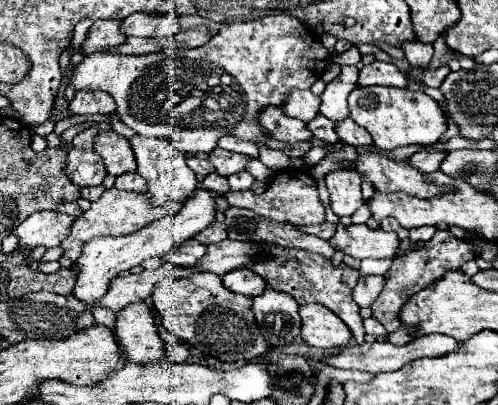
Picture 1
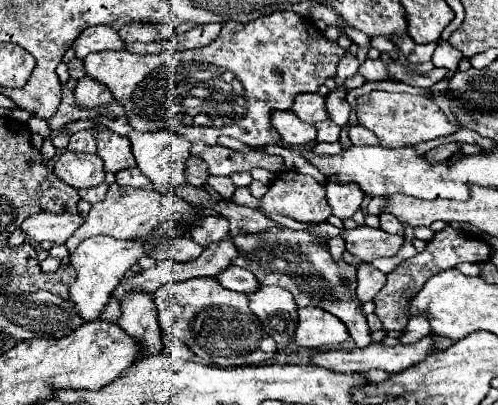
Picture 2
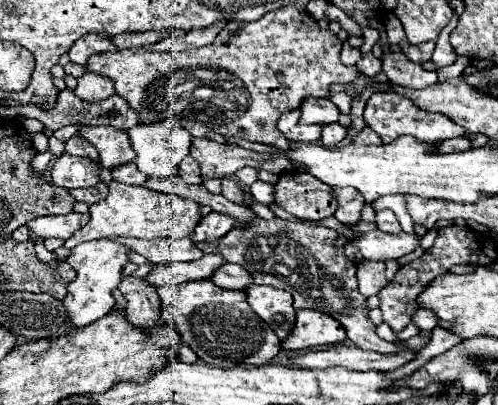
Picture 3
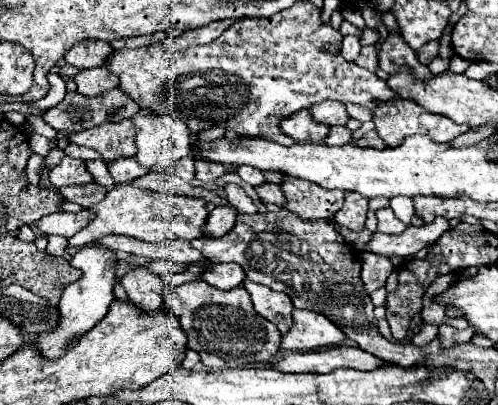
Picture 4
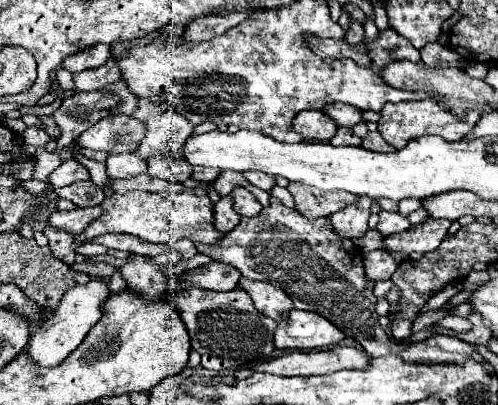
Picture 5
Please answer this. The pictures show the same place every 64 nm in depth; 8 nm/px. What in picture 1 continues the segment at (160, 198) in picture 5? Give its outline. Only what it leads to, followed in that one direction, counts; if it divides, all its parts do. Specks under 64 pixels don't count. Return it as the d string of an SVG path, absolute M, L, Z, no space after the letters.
M110 188L96 202L92 202L90 208L86 212L82 212L82 216L78 216L72 222L70 234L62 240L60 248L64 250L64 258L74 262L74 260L80 258L82 246L88 240L92 240L96 236L126 236L126 234L132 234L132 232L140 230L142 226L146 226L154 220L178 214L180 208L182 208L180 202L166 202L164 206L154 206L146 194L136 194L136 192L124 192L124 190L118 190L118 188Z

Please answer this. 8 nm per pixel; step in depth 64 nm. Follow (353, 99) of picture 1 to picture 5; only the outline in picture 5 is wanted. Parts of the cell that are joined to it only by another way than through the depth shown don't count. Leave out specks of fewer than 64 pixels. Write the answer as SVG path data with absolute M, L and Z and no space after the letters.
M424 98L420 102L396 102L396 104L386 104L380 110L380 120L378 120L378 132L384 136L384 140L388 144L392 144L396 150L404 148L404 144L408 144L408 140L424 136L424 134L434 134L440 136L448 142L452 140L462 140L462 136L466 136L474 124L480 120L480 112L474 112L474 118L468 120L458 120L454 118L446 108L440 108L432 98Z

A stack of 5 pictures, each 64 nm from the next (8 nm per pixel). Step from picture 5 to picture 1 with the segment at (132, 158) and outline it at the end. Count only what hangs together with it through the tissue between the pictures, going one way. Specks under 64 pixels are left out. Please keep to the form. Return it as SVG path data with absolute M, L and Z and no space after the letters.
M136 172L118 176L114 186L116 186L118 190L128 190L128 192L146 192L146 184L144 184L144 180L140 178L140 174L136 174Z

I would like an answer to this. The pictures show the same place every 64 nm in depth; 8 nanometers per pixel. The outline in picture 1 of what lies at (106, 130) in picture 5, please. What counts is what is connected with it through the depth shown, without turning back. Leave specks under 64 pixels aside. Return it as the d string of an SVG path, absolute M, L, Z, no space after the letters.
M100 132L94 138L94 150L102 156L106 172L110 176L122 176L126 172L136 172L134 152L130 142L116 132Z

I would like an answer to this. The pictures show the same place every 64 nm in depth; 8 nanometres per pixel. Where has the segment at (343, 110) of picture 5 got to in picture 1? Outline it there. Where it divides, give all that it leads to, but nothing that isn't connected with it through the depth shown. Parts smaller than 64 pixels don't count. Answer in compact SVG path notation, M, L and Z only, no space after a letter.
M292 90L288 92L284 104L280 104L280 110L284 116L294 116L302 122L310 122L318 114L318 106L320 98L310 90Z

